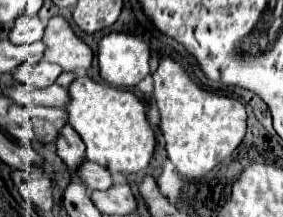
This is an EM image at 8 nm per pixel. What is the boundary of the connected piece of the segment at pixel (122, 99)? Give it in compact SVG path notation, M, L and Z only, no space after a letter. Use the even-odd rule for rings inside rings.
M80 74L68 88L70 102L68 124L80 134L86 144L86 158L106 166L112 174L132 174L144 170L154 154L156 136L154 128L146 118L144 102L126 88L116 88L110 84L100 84Z

